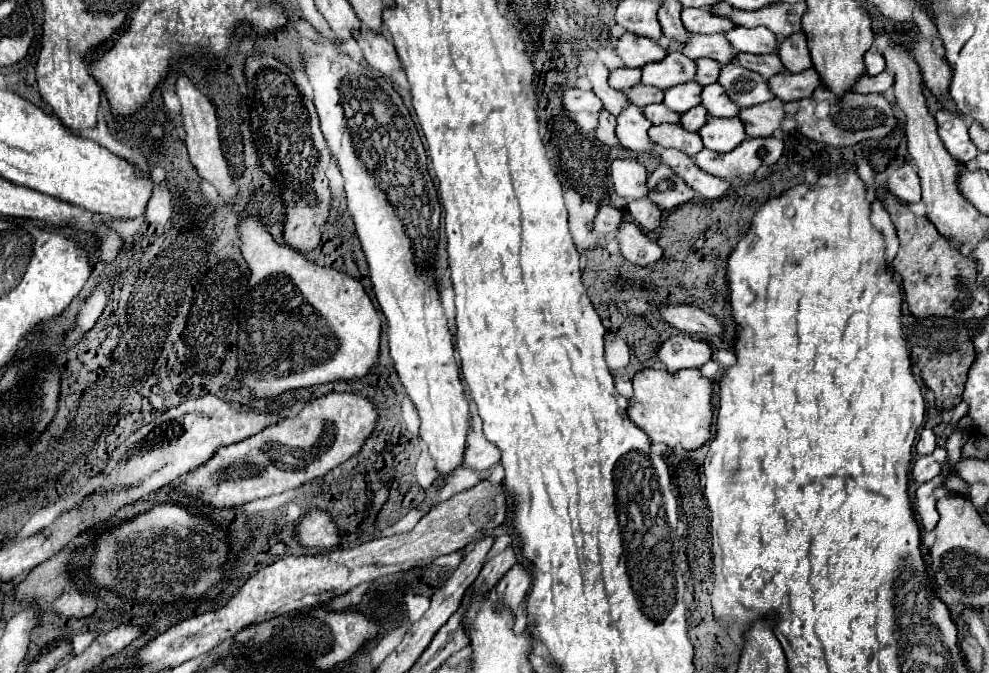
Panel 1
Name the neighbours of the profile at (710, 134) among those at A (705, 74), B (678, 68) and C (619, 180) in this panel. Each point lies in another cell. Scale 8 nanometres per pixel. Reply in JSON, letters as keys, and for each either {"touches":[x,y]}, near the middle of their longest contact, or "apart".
{"A":"apart","B":"apart","C":"apart"}

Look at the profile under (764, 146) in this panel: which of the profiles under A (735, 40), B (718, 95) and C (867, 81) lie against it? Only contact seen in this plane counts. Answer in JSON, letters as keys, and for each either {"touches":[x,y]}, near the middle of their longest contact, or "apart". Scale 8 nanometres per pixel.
{"A":"apart","B":"apart","C":"apart"}

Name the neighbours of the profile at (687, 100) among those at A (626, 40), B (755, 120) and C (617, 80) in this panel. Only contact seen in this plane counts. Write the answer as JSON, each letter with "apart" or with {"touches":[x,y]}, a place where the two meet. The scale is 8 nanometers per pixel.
{"A":"apart","B":"apart","C":"apart"}

